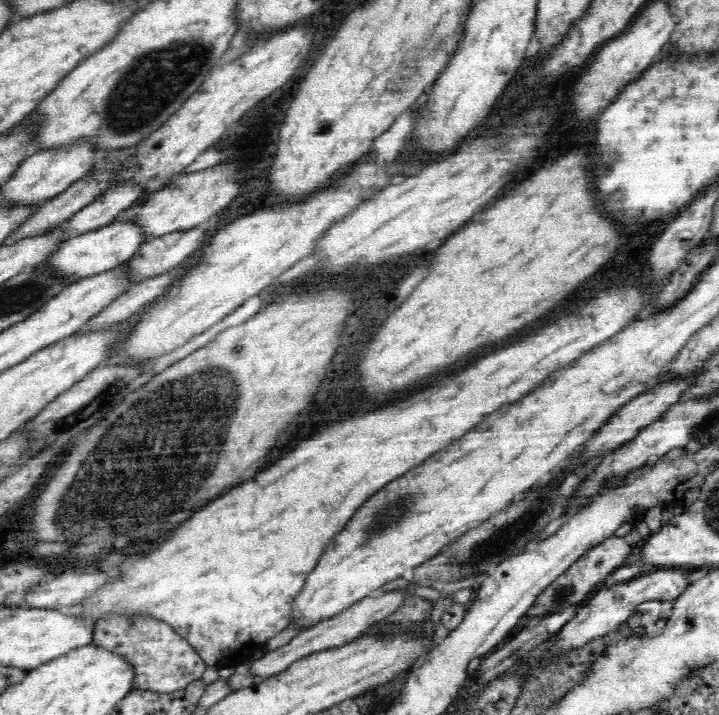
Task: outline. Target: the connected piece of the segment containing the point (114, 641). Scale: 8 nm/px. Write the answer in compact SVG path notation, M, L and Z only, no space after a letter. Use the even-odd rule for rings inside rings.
M111 615L98 620L93 629L93 643L119 654L133 666L135 675L132 688L134 690L152 690L162 694L176 692L194 680L200 680L207 667L204 659L186 639L176 634L169 624L150 616L126 618Z

